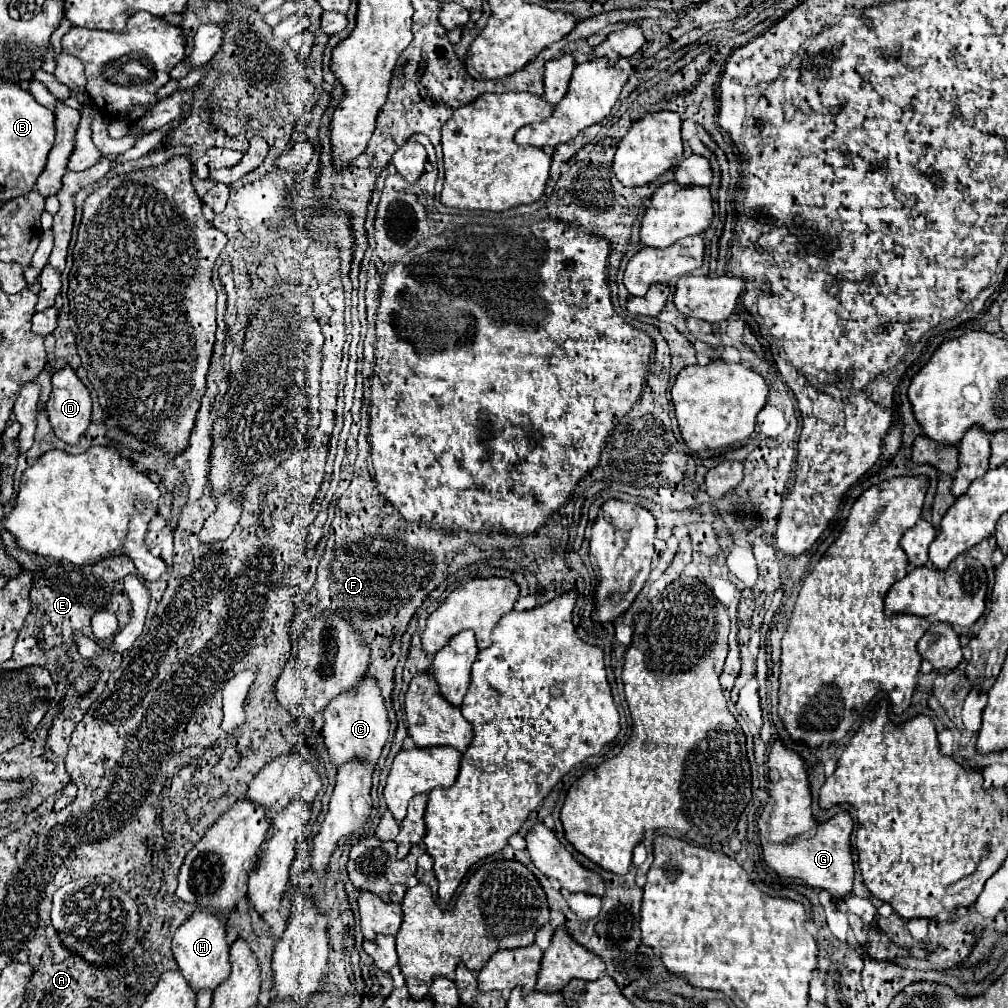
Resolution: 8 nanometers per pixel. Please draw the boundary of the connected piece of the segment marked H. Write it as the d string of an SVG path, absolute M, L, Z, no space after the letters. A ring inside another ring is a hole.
M193 913L173 935L173 955L195 991L215 991L229 977L229 945L225 941L225 927L211 913Z

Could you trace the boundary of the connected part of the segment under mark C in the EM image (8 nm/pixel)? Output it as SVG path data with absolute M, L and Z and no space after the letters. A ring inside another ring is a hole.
M367 675L355 689L349 689L349 693L343 693L341 697L335 697L323 711L323 743L329 755L329 761L335 769L345 765L347 761L369 761L369 765L377 765L383 745L387 741L389 733L389 719L385 711L383 697L379 693L379 687L375 681Z

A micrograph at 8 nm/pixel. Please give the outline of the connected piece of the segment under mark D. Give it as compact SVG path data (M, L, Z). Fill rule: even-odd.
M71 367L53 375L53 391L45 403L53 433L69 445L77 445L91 423L91 393Z

